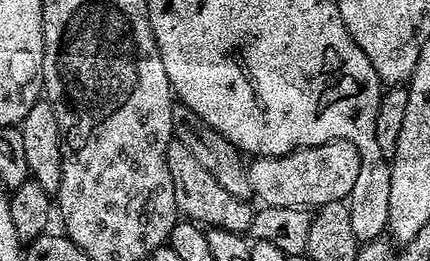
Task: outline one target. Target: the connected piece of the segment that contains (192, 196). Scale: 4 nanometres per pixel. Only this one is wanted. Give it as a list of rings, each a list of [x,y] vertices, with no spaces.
[[[172,140],[168,144],[166,167],[170,171],[170,183],[174,183],[174,203],[176,212],[181,218],[194,221],[197,225],[208,229],[225,229],[241,235],[248,233],[254,212],[253,206],[248,206],[249,202],[245,198],[230,195],[230,191],[226,191],[226,187],[220,186],[218,179],[214,179],[214,175],[210,175],[210,171],[206,171],[206,167],[202,167],[202,163],[198,163],[198,159],[194,159],[194,155],[190,155],[190,151],[186,151],[186,147],[182,147],[182,143]]]

